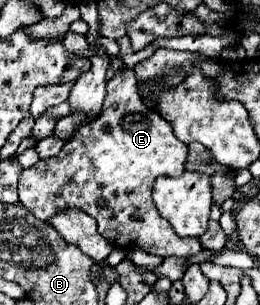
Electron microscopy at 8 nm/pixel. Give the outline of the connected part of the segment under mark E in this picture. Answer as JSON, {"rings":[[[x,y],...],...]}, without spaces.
{"rings":[[[123,67],[115,73],[113,79],[107,81],[107,97],[103,103],[103,113],[99,121],[91,121],[83,127],[79,127],[73,137],[63,145],[59,155],[51,159],[43,159],[35,163],[33,167],[25,169],[19,177],[19,203],[27,207],[39,221],[49,221],[55,213],[61,213],[65,209],[81,209],[89,213],[97,225],[101,237],[105,237],[111,245],[121,247],[123,251],[141,249],[151,255],[159,257],[189,257],[197,255],[201,251],[201,245],[197,239],[191,237],[179,237],[169,221],[165,221],[151,199],[153,181],[159,175],[173,175],[179,177],[185,171],[185,159],[187,159],[187,145],[181,143],[171,129],[171,123],[165,121],[155,109],[151,109],[137,93],[137,77],[131,67]]]}

